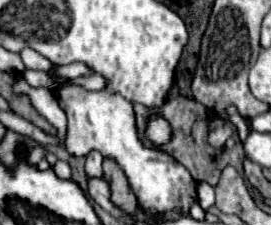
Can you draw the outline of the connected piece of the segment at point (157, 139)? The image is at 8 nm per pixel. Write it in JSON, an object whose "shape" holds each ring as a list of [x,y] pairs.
{"shape":[[[155,118],[155,120],[149,122],[147,136],[149,136],[149,140],[151,140],[153,144],[161,146],[161,144],[169,142],[169,138],[171,138],[171,128],[169,128],[169,124],[167,124],[163,118]]]}

